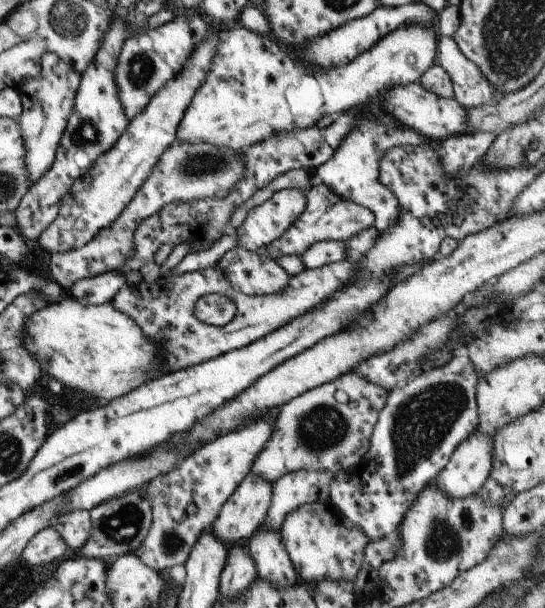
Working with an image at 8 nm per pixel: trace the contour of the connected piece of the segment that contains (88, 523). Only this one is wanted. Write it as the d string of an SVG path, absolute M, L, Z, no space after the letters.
M73 510L61 514L55 519L53 526L59 531L61 539L65 541L68 548L81 550L82 545L91 535L93 524L89 511Z

